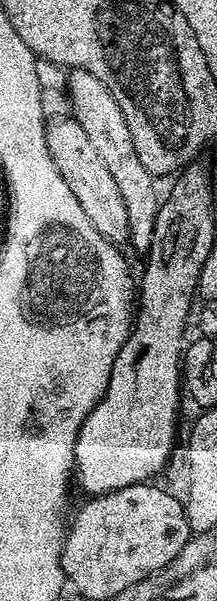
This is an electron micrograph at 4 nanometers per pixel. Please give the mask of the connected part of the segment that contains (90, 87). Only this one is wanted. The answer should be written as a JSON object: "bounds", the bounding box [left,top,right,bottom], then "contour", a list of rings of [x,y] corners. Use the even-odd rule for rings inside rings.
{"bounds":[68,69,160,253],"contour":[[[81,69],[69,72],[68,92],[70,91],[69,114],[84,129],[88,141],[96,148],[96,153],[104,161],[108,173],[116,181],[116,189],[120,189],[120,198],[124,201],[124,210],[128,212],[129,246],[134,246],[139,253],[150,250],[152,245],[152,229],[156,229],[156,213],[160,202],[160,191],[154,188],[155,176],[144,169],[140,156],[136,153],[136,145],[132,145],[132,133],[128,133],[128,121],[124,121],[124,113],[120,113],[120,105],[116,97],[100,81],[100,77],[92,77],[92,73]]]}

